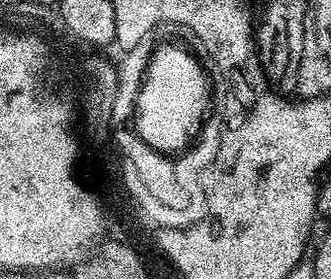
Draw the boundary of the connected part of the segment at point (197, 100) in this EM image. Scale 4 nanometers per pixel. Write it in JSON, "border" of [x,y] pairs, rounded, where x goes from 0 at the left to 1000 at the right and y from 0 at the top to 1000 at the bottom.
{"border":[[[526,151],[483,154],[462,186],[429,305],[411,348],[411,384],[399,412],[408,437],[405,473],[432,513],[480,548],[526,552],[559,541],[586,505],[631,405],[637,305],[619,240],[586,194],[559,168]]]}

